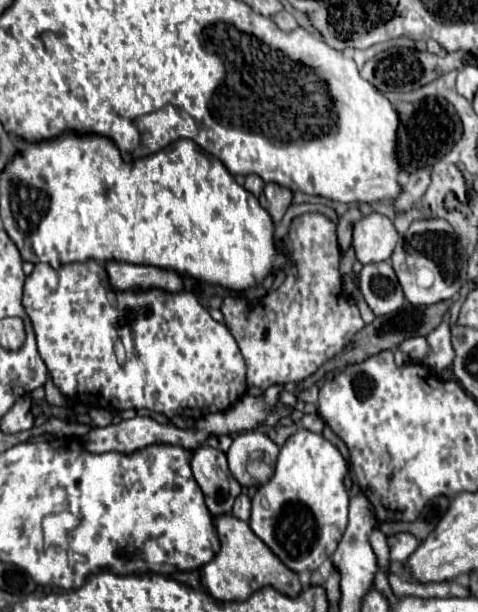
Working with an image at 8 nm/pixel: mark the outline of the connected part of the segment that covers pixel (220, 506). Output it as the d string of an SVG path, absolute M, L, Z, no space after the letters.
M209 445L191 449L191 471L205 495L205 505L213 517L231 513L241 485L229 471L227 455Z

